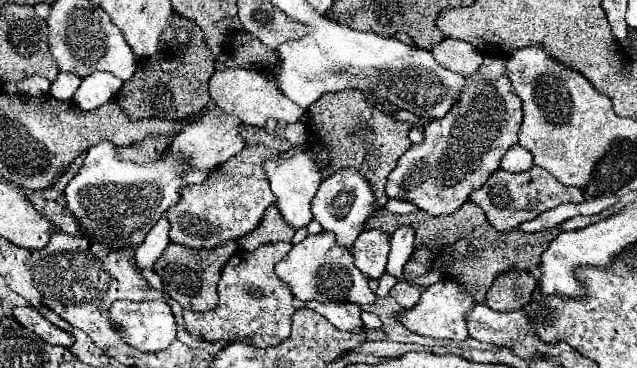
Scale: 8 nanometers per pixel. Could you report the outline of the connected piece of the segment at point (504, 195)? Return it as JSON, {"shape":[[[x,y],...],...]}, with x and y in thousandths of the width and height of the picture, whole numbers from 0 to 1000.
{"shape":[[[835,454],[823,470],[801,470],[791,459],[776,465],[776,476],[769,476],[769,486],[763,492],[763,508],[744,519],[744,530],[738,530],[738,546],[763,579],[766,601],[782,628],[801,628],[813,622],[816,606],[845,590],[851,573],[876,563],[879,552],[914,552],[917,535],[911,508],[885,508],[860,465]]]}

